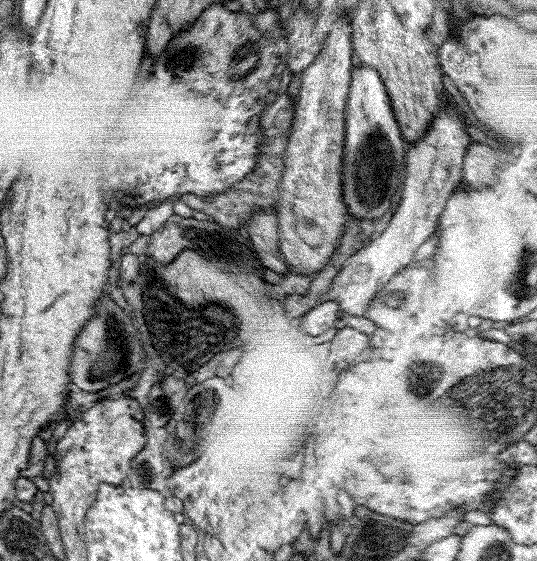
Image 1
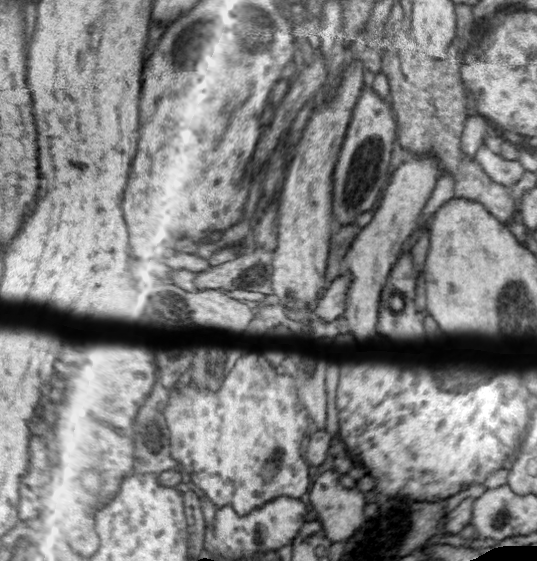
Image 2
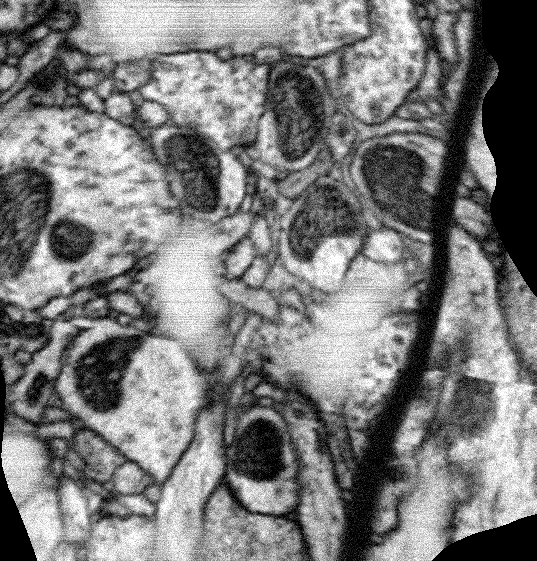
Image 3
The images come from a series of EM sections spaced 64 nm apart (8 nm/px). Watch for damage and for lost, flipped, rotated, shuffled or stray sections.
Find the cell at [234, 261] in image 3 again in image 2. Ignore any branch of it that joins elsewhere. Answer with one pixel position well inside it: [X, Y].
[332, 305]

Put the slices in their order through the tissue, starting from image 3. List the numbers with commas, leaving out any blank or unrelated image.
3, 1, 2

